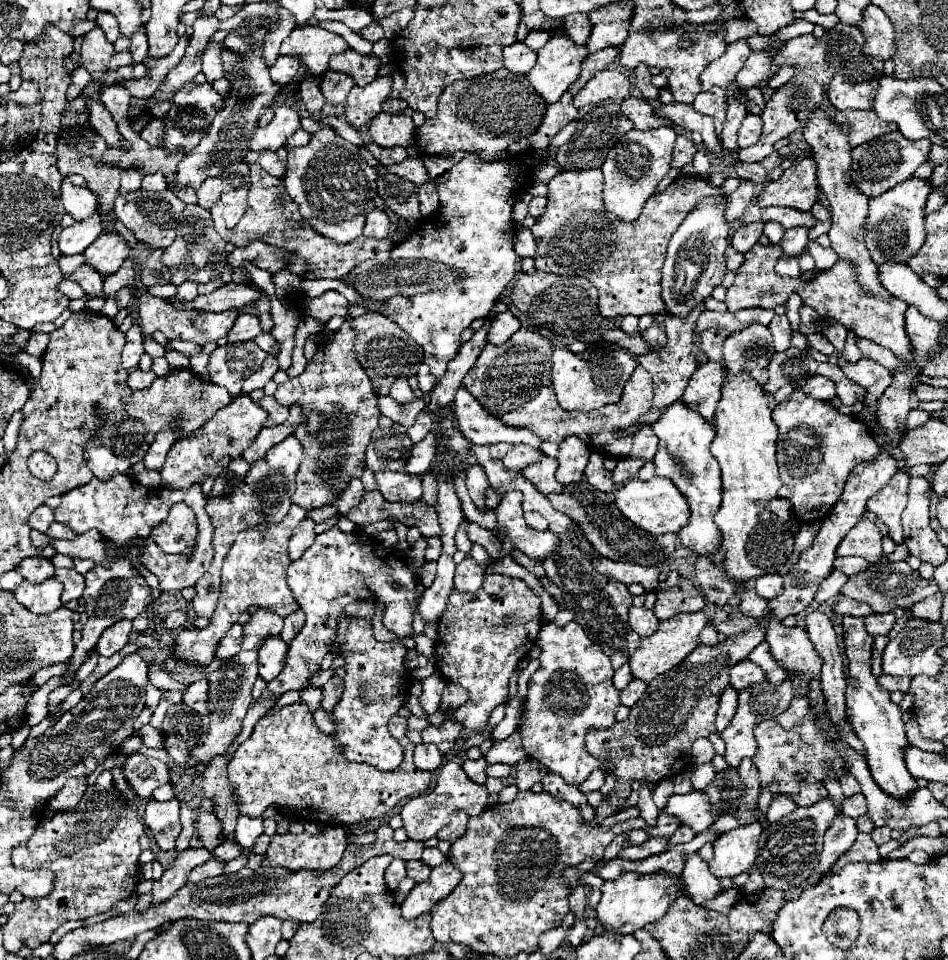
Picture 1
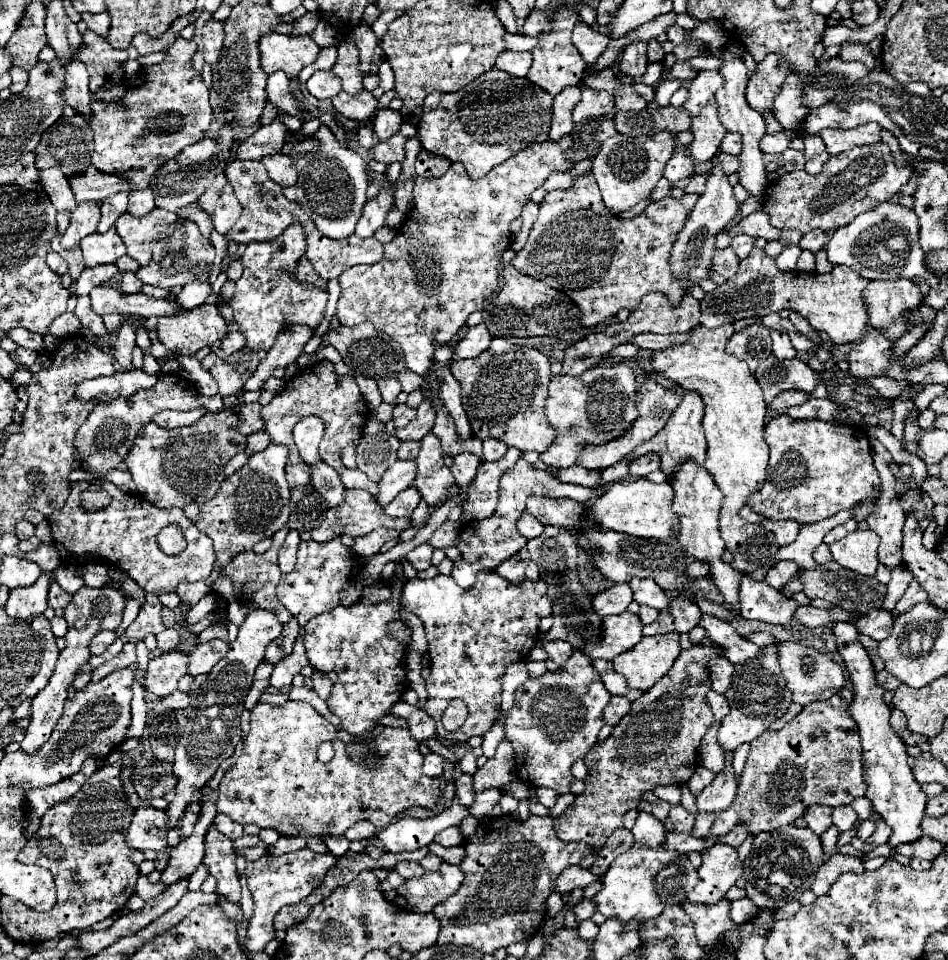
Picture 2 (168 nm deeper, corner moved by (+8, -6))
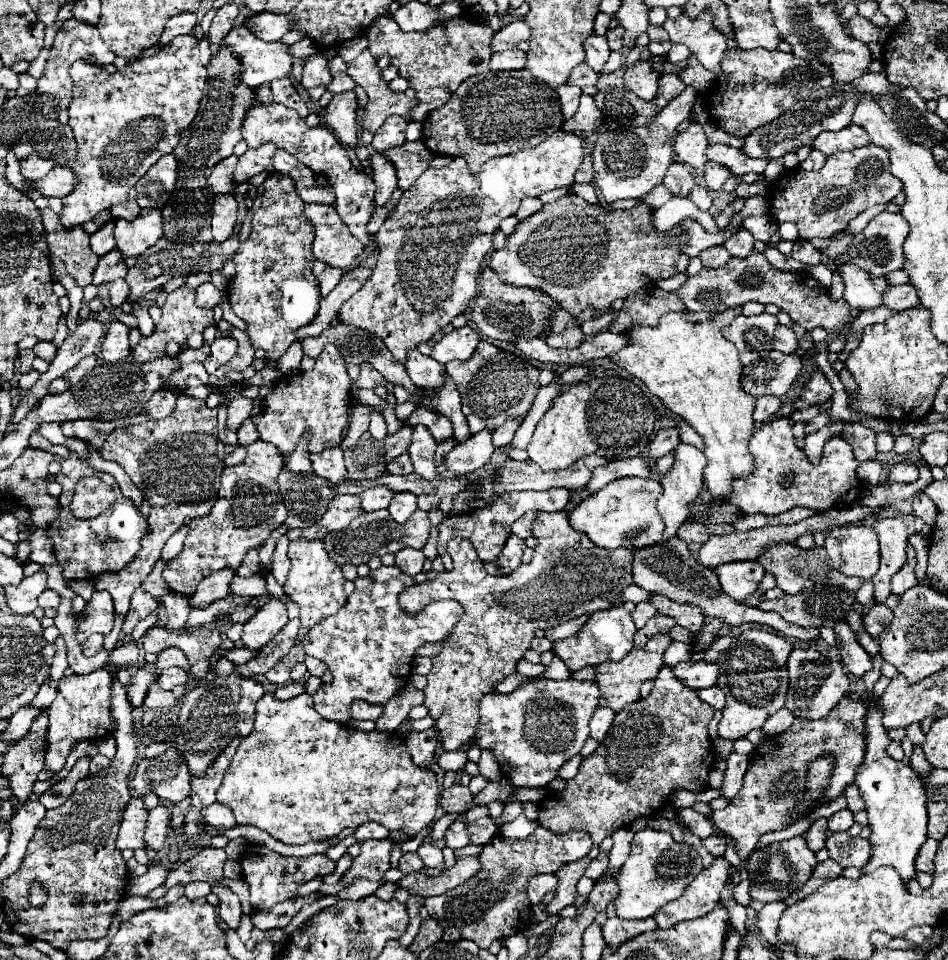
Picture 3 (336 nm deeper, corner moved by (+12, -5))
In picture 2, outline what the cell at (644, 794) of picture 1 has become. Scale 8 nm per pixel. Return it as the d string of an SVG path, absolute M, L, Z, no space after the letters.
M640 811L632 833L636 843L610 865L608 873L602 877L602 889L594 895L596 911L608 919L618 919L620 923L644 921L662 915L666 907L682 903L698 881L698 873L688 861L688 855L664 851L660 847L666 831L654 815Z

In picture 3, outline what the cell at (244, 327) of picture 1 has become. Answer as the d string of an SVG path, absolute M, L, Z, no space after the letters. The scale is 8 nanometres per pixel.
M220 336L212 342L212 354L210 358L204 362L206 372L214 374L220 366L224 366L232 356L236 354L236 340L228 338L228 336Z

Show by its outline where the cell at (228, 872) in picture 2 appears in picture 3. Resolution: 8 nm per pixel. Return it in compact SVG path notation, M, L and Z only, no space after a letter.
M222 882L220 884L212 884L212 892L220 896L220 918L228 924L228 928L236 930L240 926L240 918L242 918L242 908L240 908L240 900L234 892L230 892Z

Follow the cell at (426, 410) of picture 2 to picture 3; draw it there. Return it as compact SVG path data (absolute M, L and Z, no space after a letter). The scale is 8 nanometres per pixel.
M404 426L396 434L384 438L384 462L386 464L392 462L394 458L398 458L400 454L404 454L408 450L410 436L412 436L412 428L410 426Z

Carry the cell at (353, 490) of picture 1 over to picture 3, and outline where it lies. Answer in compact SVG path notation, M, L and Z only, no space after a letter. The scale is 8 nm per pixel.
M308 436L302 438L302 446L296 446L296 450L286 456L286 464L284 468L290 468L292 472L312 472L310 466L310 452L308 452Z

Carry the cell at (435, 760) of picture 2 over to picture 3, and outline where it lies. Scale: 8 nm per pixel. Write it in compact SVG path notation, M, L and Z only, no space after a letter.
M462 746L462 748L454 750L454 752L444 752L444 754L438 758L438 766L440 766L442 770L460 770L460 768L464 768L466 762L468 762L466 752L468 752L468 746Z

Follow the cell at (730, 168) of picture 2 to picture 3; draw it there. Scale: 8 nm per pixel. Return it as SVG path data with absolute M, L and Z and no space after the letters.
M706 162L706 168L704 168L704 180L706 180L708 188L720 190L722 184L724 184L730 176L732 176L732 174L730 174L724 166L720 166L720 164L716 164L716 162Z

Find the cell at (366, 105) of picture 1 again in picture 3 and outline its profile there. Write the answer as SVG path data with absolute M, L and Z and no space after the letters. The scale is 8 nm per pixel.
M354 92L336 94L326 106L322 120L328 128L332 128L334 136L342 146L356 148L358 146L358 124L356 124L356 106L358 98Z

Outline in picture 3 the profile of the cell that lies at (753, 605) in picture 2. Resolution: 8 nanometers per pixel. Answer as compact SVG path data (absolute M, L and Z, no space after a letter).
M756 560L728 562L716 568L716 576L720 580L722 590L730 598L734 598L736 602L744 602L746 596L750 596L762 582L764 568Z

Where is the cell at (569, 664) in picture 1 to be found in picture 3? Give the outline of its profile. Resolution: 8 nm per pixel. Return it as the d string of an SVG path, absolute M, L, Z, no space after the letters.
M534 680L510 694L496 690L480 700L476 746L492 750L502 774L514 786L542 788L558 776L564 762L580 752L590 736L588 722L598 708L600 690L594 682Z

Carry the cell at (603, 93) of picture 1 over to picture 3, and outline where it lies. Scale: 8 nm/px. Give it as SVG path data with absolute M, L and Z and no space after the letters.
M582 96L580 98L580 108L574 114L574 118L568 118L562 124L564 132L592 132L596 130L600 124L604 122L604 116L600 114L600 110L596 108L592 96Z

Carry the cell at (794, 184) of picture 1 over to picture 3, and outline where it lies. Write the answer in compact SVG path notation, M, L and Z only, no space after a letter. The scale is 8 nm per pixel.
M860 146L856 150L832 154L826 160L826 166L818 172L806 172L802 168L788 170L784 176L780 176L776 182L768 186L768 200L770 200L770 214L778 222L796 222L800 238L802 240L814 240L814 238L832 238L832 234L844 230L852 218L856 218L860 212L876 206L876 204L888 204L892 202L898 192L902 190L902 184L898 178L890 172L890 160L888 152L882 146Z

